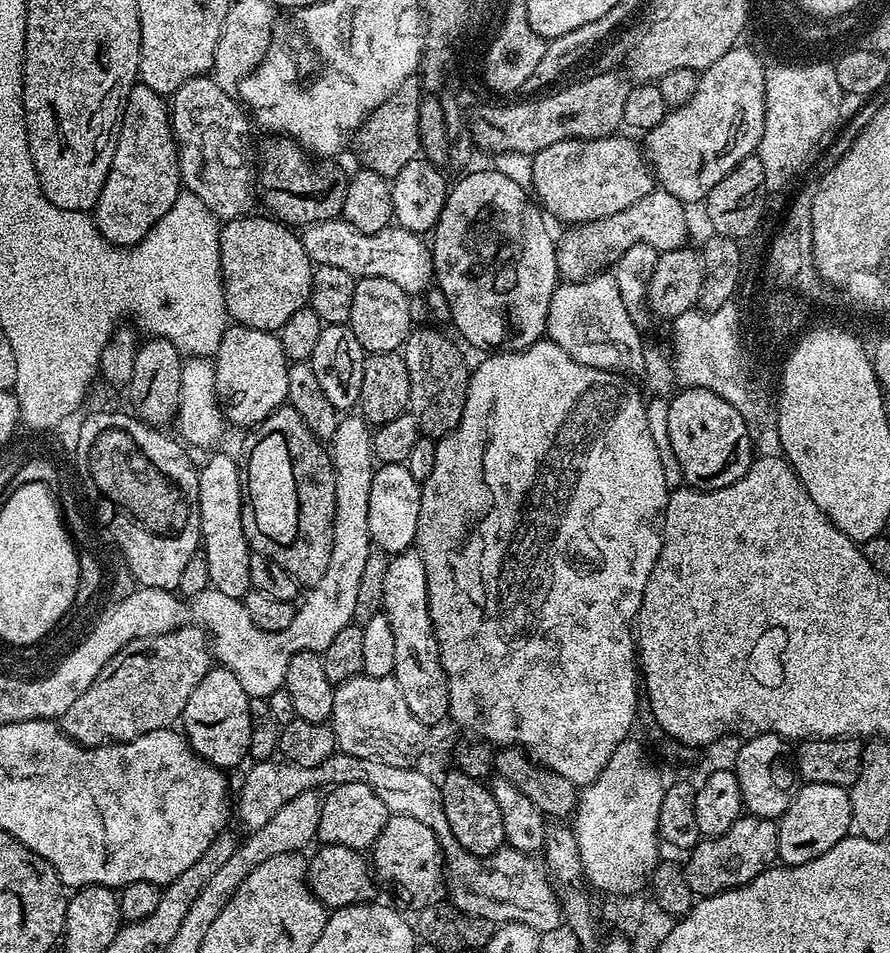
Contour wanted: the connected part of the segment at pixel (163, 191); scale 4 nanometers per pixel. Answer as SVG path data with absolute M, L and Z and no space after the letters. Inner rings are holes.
M138 82L124 103L114 158L94 209L96 228L110 244L129 248L155 226L170 206L174 206L174 198L178 198L180 191L180 159L172 136L169 105L161 93Z

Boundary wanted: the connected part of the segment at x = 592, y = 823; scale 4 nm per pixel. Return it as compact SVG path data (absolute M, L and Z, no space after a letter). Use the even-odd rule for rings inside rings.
M636 738L622 741L606 766L590 783L579 789L576 810L570 820L570 829L577 839L578 854L581 855L581 866L587 883L593 884L600 892L609 892L612 896L627 898L639 893L651 877L653 868L661 859L662 841L658 830L658 809L662 807L662 794L666 787L660 781L660 772L652 765L648 752Z

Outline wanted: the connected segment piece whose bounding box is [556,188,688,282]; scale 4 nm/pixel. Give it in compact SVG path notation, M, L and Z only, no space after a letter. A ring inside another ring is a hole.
M656 188L650 195L640 198L633 206L620 210L606 218L569 227L556 245L556 266L559 275L570 282L583 282L608 267L614 266L622 254L636 243L654 246L657 252L669 252L683 247L688 232L684 224L683 201L668 191Z

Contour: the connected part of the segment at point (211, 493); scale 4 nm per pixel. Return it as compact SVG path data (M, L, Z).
M220 452L212 456L204 465L199 465L200 473L200 534L202 554L210 570L211 587L235 600L243 600L252 588L249 576L250 545L244 537L244 527L240 521L242 503L242 468L235 459Z

